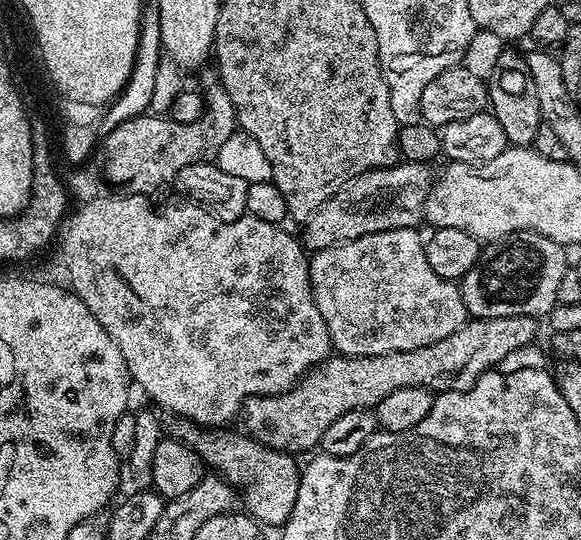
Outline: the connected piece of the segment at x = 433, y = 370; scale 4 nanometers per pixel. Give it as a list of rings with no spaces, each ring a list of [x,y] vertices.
[[[529,316],[477,318],[464,322],[457,332],[445,336],[445,340],[421,348],[368,358],[328,357],[326,362],[304,374],[290,390],[247,399],[241,411],[242,429],[261,445],[292,456],[299,456],[302,450],[314,451],[323,441],[325,428],[337,416],[374,408],[389,392],[418,386],[432,392],[473,388],[479,377],[498,368],[509,352],[532,345],[538,339],[535,337],[539,334],[539,324],[539,318]]]

